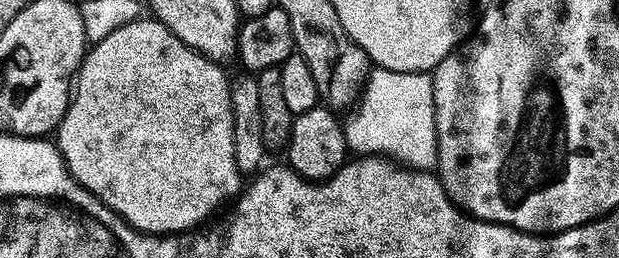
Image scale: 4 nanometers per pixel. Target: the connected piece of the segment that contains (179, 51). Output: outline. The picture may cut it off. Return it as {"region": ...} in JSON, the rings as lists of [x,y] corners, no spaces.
{"region":[[[141,16],[136,21],[124,23],[114,32],[95,43],[85,53],[80,69],[76,72],[72,97],[68,100],[68,111],[54,131],[54,141],[60,148],[60,155],[68,165],[68,171],[91,192],[102,204],[106,204],[118,216],[122,216],[136,230],[144,234],[179,234],[207,223],[212,213],[224,201],[235,199],[242,189],[242,175],[234,160],[234,112],[230,104],[229,75],[224,75],[225,67],[219,62],[211,62],[194,48],[190,48],[170,28],[166,28],[155,17]]]}

